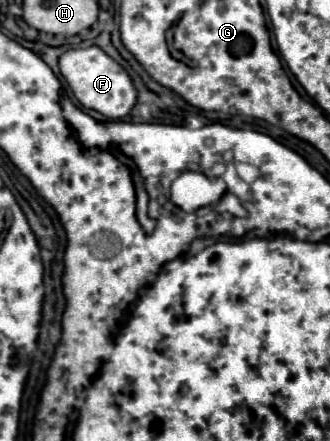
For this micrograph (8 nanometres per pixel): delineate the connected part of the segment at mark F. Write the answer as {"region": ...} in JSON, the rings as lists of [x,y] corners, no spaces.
{"region":[[[89,46],[89,48],[73,48],[67,50],[61,58],[59,58],[59,70],[63,74],[63,78],[67,80],[67,84],[71,86],[75,98],[79,100],[79,104],[83,108],[89,110],[97,110],[103,116],[117,120],[123,118],[131,112],[131,108],[135,106],[137,100],[137,92],[135,86],[131,82],[131,78],[127,76],[127,72],[113,60],[109,58],[99,46]]]}

